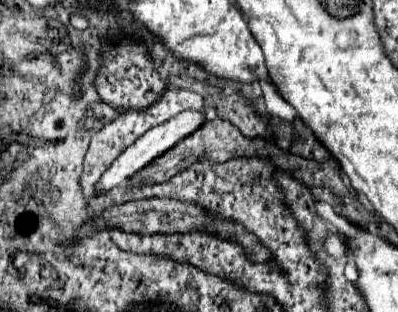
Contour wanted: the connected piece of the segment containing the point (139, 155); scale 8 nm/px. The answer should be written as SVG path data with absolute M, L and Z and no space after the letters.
M183 111L183 113L175 115L175 117L171 117L169 121L165 121L165 123L161 123L161 125L149 129L143 137L139 137L131 147L127 147L127 149L111 163L111 167L109 167L109 169L103 173L103 177L95 183L95 191L97 191L97 193L103 193L103 191L111 191L113 187L121 185L123 181L127 181L129 177L133 177L139 169L143 169L145 165L149 165L153 159L157 159L159 155L163 155L165 151L169 151L171 147L175 147L181 139L185 139L187 135L191 135L193 131L197 131L205 121L207 121L207 117L205 117L203 113L199 113L199 111Z

